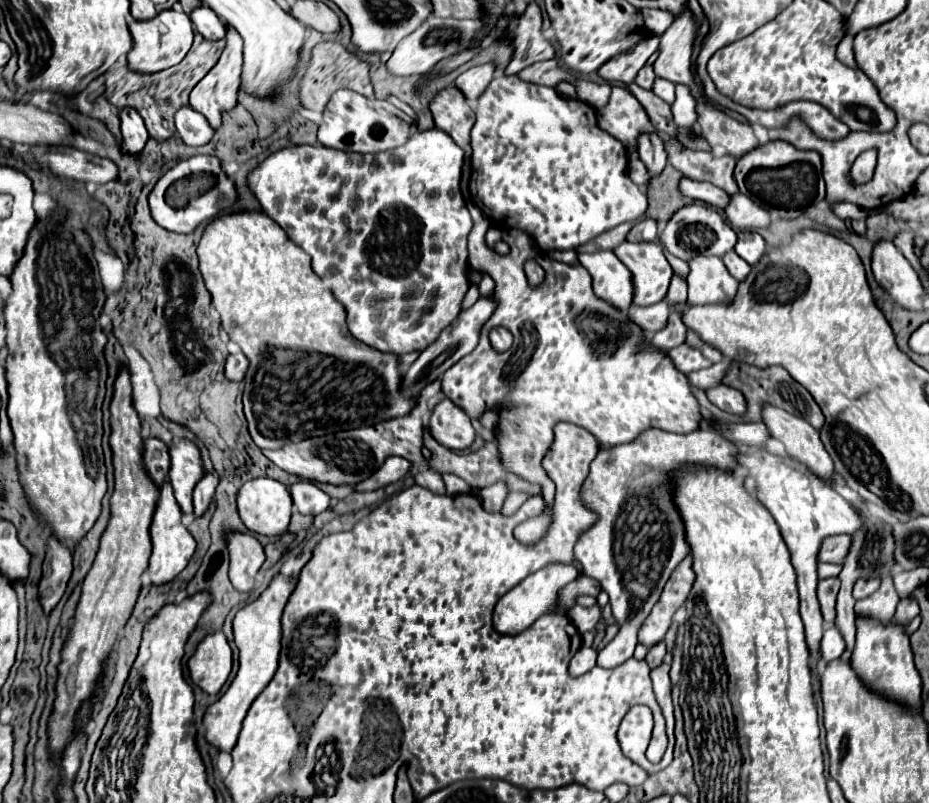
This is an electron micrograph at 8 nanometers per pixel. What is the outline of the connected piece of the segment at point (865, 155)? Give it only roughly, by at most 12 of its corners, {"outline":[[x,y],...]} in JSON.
{"outline":[[875,150],[857,156],[849,178],[861,186],[873,178]]}

